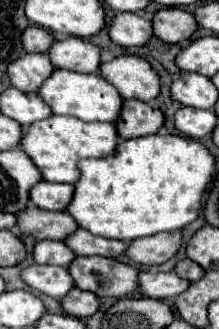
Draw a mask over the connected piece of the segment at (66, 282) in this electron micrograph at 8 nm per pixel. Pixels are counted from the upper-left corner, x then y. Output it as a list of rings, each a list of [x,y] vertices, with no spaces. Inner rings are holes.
[[[33,264],[27,266],[21,272],[21,278],[37,292],[53,296],[53,298],[65,298],[65,294],[75,286],[73,278],[69,274],[67,268],[61,266],[41,266],[41,264]]]

